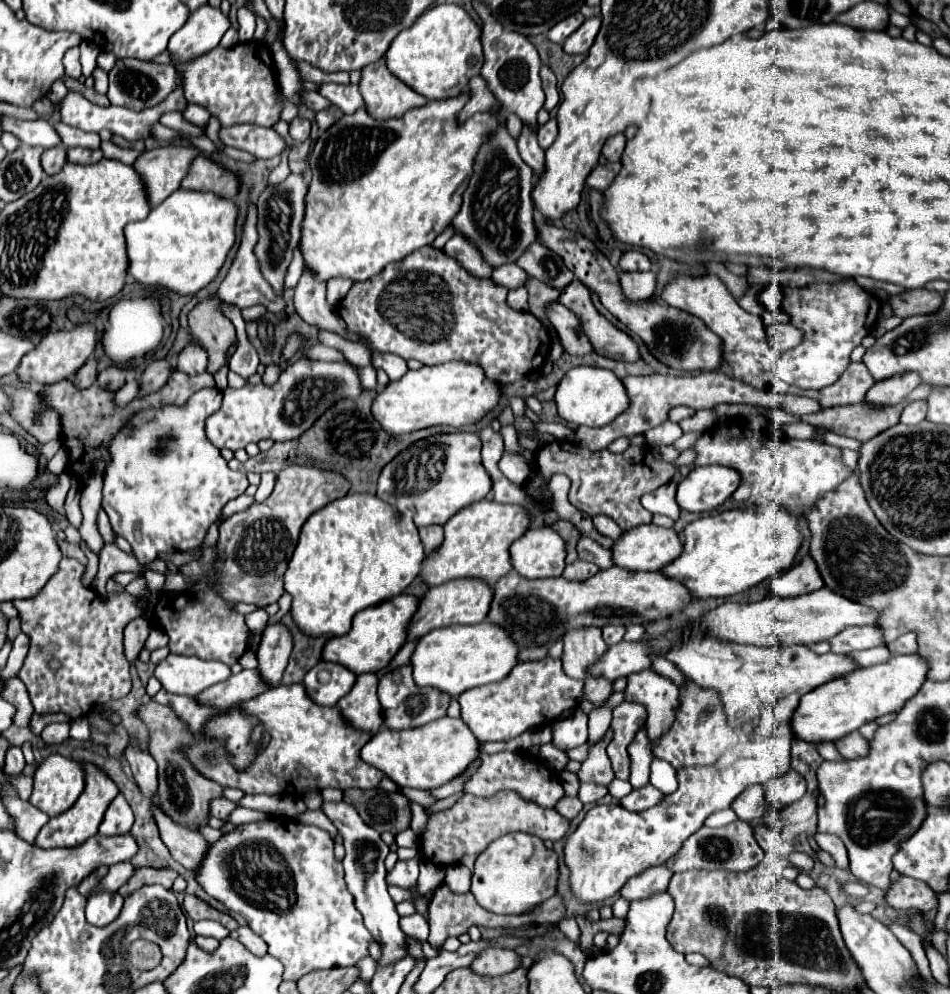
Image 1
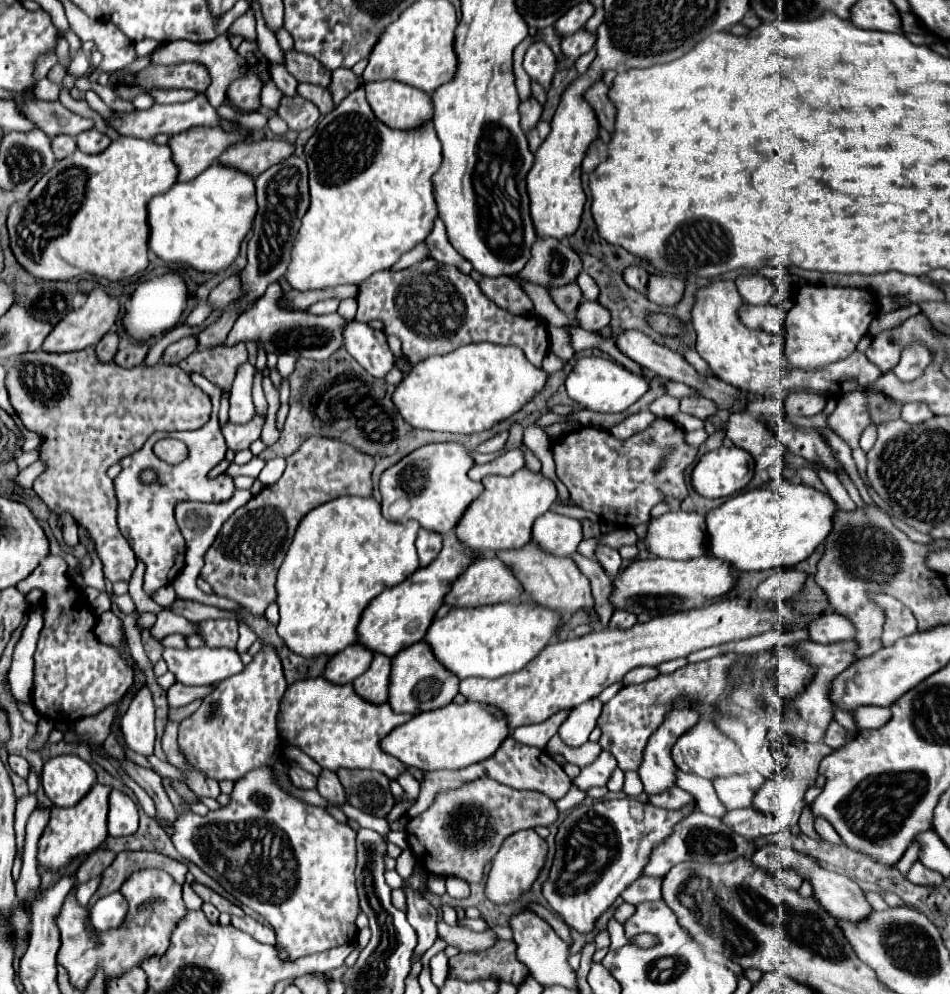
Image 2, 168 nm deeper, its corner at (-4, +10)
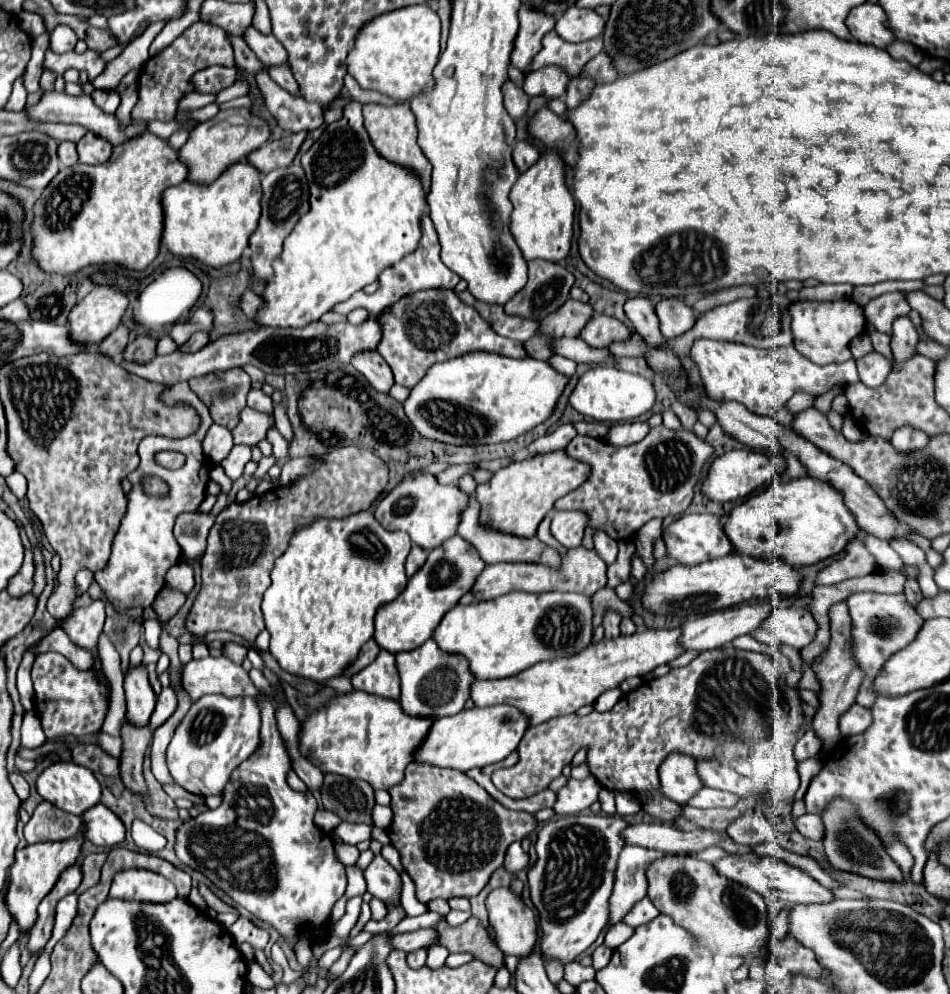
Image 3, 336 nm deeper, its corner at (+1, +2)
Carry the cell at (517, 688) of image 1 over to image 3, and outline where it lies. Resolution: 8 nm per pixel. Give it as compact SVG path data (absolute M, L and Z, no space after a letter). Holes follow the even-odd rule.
M645 629L633 635L619 635L615 639L605 639L591 643L581 653L573 657L557 657L553 661L541 661L513 677L495 681L473 681L471 701L477 707L489 705L511 705L525 713L529 725L541 725L553 717L571 715L583 705L593 705L595 699L619 687L621 681L629 677L643 677L659 665L667 665L679 655L683 655L681 629Z

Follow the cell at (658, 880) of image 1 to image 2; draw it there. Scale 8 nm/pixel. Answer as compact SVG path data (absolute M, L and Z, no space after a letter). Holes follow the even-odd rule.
M638 877L624 893L622 893L622 899L630 905L638 905L638 903L644 903L644 901L658 901L662 899L662 879L658 877Z

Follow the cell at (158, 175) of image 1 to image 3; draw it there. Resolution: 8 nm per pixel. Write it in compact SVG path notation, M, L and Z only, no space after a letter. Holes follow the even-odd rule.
M247 109L219 111L213 119L199 123L191 131L187 143L179 149L179 157L189 169L187 179L199 185L207 185L215 181L231 163L237 163L243 157L247 157L251 151L259 149L267 141L267 137L269 137L267 125L259 117L255 117L251 111Z

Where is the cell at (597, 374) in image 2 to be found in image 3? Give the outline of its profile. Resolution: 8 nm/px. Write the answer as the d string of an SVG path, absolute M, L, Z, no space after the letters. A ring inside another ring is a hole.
M595 367L579 377L569 403L589 419L619 423L647 413L655 403L655 391L651 381L643 379L641 375L619 371L615 367Z

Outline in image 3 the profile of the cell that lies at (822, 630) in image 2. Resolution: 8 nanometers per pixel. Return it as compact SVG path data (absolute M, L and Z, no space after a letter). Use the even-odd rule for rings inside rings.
M781 607L775 608L765 621L765 629L773 631L785 645L803 649L813 641L817 633L817 621L813 621L813 615L807 611Z

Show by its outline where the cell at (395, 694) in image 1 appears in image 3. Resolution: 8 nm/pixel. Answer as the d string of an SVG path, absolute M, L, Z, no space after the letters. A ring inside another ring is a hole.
M433 639L425 641L419 649L397 653L397 671L401 677L401 709L413 717L439 719L445 715L455 715L463 709L469 699L469 685L473 675L467 669L467 661L461 655L443 653Z

